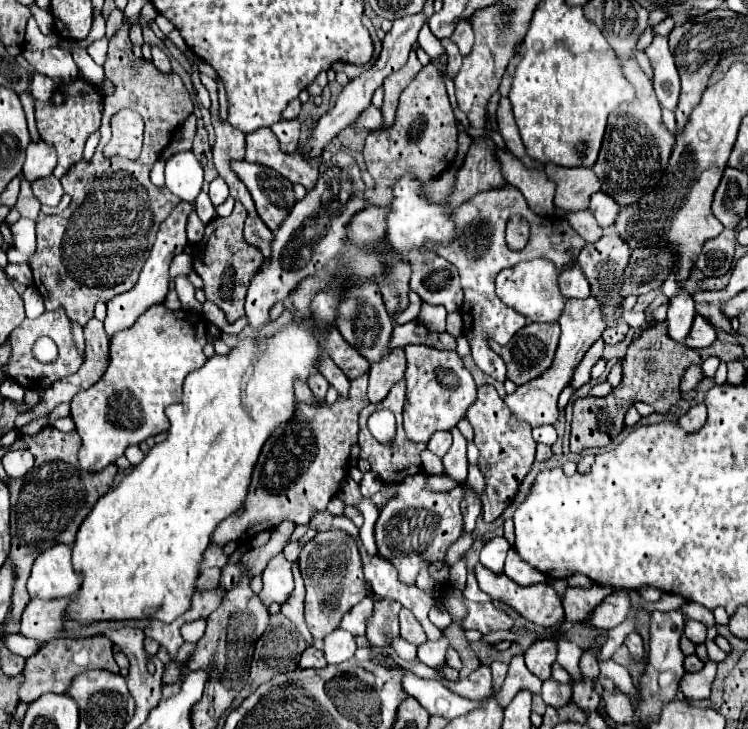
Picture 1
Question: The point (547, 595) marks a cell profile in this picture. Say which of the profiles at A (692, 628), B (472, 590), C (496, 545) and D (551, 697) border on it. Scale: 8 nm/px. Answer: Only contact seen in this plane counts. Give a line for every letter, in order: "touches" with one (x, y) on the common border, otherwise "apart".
A: apart
B: touches (479, 586)
C: touches (489, 568)
D: apart

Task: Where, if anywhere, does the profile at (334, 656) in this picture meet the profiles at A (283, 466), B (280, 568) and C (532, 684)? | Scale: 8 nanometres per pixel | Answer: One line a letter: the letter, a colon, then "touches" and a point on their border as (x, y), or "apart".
A: apart
B: apart
C: apart

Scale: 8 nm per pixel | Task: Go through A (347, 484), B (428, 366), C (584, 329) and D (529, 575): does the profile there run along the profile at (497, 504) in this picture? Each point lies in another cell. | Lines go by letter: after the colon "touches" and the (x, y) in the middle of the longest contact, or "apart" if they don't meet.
A: apart
B: touches (472, 404)
C: touches (514, 415)
D: apart

